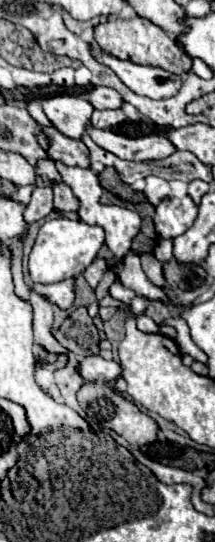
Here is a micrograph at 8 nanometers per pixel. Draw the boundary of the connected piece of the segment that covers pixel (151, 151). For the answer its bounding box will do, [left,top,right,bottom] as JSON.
[86,124,176,162]

